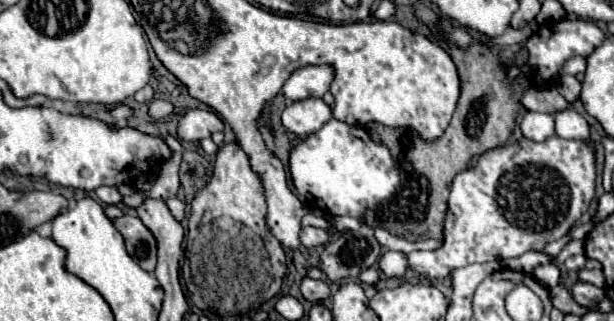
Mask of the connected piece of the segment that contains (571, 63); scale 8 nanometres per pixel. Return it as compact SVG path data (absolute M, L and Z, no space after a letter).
M573 57L573 59L569 59L569 61L563 65L561 75L565 75L565 73L577 75L577 73L583 73L585 67L587 67L587 59L585 59L585 57Z

